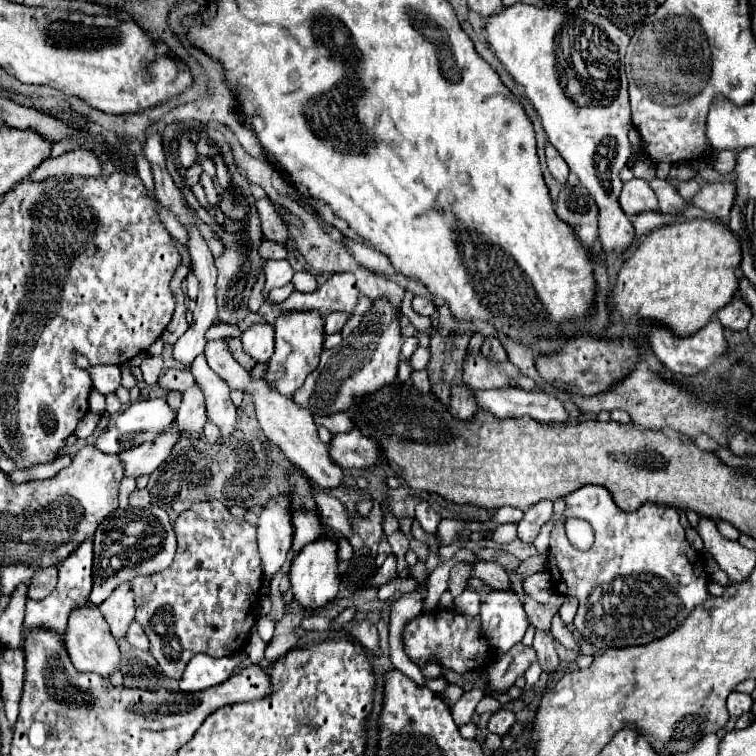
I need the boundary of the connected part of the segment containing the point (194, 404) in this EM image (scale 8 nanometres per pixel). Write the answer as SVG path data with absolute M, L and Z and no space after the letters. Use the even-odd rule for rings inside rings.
M193 386L189 390L183 392L183 402L177 410L177 428L181 430L181 438L187 438L187 440L195 440L203 434L203 428L205 428L205 422L207 422L207 416L205 416L205 398L203 398L203 392L199 386Z

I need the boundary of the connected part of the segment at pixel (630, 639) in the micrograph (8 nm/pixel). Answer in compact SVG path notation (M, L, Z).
M583 486L569 494L565 502L565 516L583 518L593 526L595 544L587 552L573 548L565 536L565 524L559 522L551 532L549 570L555 592L579 598L579 610L573 624L583 634L583 638L597 650L641 646L657 638L665 638L667 634L677 630L677 626L681 626L681 622L687 618L687 614L691 614L691 610L695 610L695 606L711 598L711 578L705 572L701 554L685 538L685 530L679 524L677 508L643 504L635 512L623 512L613 502L609 490L601 486Z

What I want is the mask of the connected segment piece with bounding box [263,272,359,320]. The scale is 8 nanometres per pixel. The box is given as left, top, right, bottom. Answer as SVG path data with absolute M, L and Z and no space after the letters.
M343 272L343 274L333 274L315 292L293 290L291 296L283 302L273 302L269 296L265 296L263 300L275 306L279 314L315 310L325 320L333 312L343 312L347 316L353 316L359 304L359 288L355 286L355 276L349 272Z

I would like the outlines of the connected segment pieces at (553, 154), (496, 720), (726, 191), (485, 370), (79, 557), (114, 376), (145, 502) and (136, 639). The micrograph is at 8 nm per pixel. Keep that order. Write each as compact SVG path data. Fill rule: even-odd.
M547 144L545 154L547 154L549 172L553 174L553 178L565 184L565 182L567 182L567 176L569 176L569 166L567 166L567 162L561 158L561 154L557 154L557 148L553 148L551 144Z
M501 708L501 710L497 710L497 712L491 716L491 720L489 720L489 724L487 724L487 730L493 732L493 734L499 734L499 736L505 736L505 734L511 730L513 724L515 724L515 714L513 714L511 710Z
M707 182L701 188L701 192L691 200L691 204L709 214L715 214L721 222L727 222L735 196L737 196L735 182Z
M481 354L473 358L465 358L463 364L463 382L473 390L507 390L515 386L515 380L521 376L521 370L511 362L503 362L499 366L489 364Z
M87 540L69 558L65 558L65 562L59 564L59 582L57 582L57 588L53 590L53 594L49 594L47 598L43 598L39 602L27 598L23 632L27 634L33 630L47 630L47 632L53 632L53 636L57 636L61 642L65 642L65 630L67 630L69 614L75 608L87 606L87 602L89 602L89 590L93 586L91 566L93 566L93 542Z
M95 366L91 372L91 378L93 378L93 386L97 392L101 392L103 396L115 392L119 386L121 386L121 370L119 366Z
M135 490L131 496L129 496L129 504L133 508L149 508L151 506L151 496L147 490Z
M133 622L127 630L127 642L139 650L149 650L149 638L145 638L145 632L137 622Z

